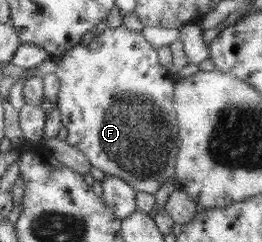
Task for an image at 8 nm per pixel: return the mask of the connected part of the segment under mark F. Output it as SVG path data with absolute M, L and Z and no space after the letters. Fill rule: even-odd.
M123 25L117 28L107 27L104 31L95 34L89 44L80 43L75 45L73 49L66 51L60 58L56 59L56 62L58 67L55 74L61 80L62 88L58 102L54 106L60 111L61 126L68 131L66 142L69 142L75 149L83 152L94 167L97 167L106 175L122 178L125 182L131 184L135 190L154 195L159 192L159 188L163 184L167 184L172 179L176 182L176 161L178 160L180 148L180 128L178 125L178 113L174 107L175 82L171 78L166 78L172 72L169 72L169 69L163 66L159 56L157 56L157 49L145 39L143 32L129 30L127 26Z

